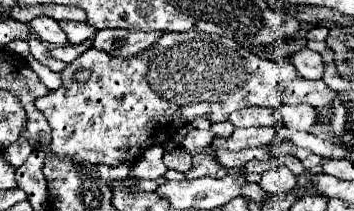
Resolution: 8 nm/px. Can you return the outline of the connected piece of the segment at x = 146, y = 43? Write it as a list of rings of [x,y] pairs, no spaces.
[[[101,29],[93,39],[93,47],[113,57],[133,57],[145,51],[159,39],[159,31],[129,31],[129,29]]]

